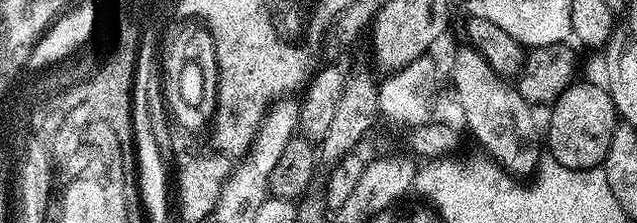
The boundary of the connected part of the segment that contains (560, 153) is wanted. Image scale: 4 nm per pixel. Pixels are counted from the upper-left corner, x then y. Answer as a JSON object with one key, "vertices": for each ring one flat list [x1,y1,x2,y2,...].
{"vertices":[[573,81,551,103,552,115,546,126,546,150,554,161,566,168,589,170,600,166,610,148,618,115,614,100,608,95,603,85,595,86,592,82]]}

